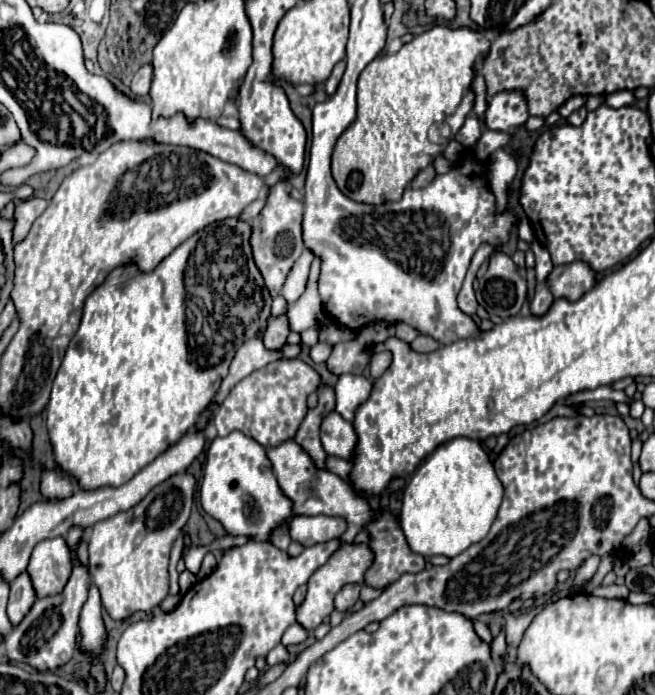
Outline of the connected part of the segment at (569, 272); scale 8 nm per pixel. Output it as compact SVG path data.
M572 262L568 266L554 266L548 277L548 287L554 298L580 300L596 284L596 272L586 262Z

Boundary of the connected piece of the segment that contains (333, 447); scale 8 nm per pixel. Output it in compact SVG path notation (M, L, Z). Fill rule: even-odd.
M330 412L322 422L322 446L330 456L338 456L344 460L352 460L356 454L358 434L352 422L340 418L340 414Z

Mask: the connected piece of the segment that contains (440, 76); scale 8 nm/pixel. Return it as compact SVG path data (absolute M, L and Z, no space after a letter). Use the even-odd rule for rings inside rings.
M434 26L424 34L416 36L412 42L404 44L400 52L390 56L374 58L358 78L358 116L344 134L338 138L332 154L332 174L336 176L336 186L352 200L364 204L382 204L386 200L398 200L410 180L442 152L442 146L428 140L428 128L434 122L446 122L456 134L466 116L474 106L474 62L490 50L490 40L470 26L450 28Z

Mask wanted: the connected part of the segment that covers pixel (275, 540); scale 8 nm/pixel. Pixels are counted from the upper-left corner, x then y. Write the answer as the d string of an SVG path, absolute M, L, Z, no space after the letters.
M282 522L278 524L272 532L270 532L270 544L274 544L276 548L280 550L286 550L288 544L290 544L290 534L288 534L288 522Z

